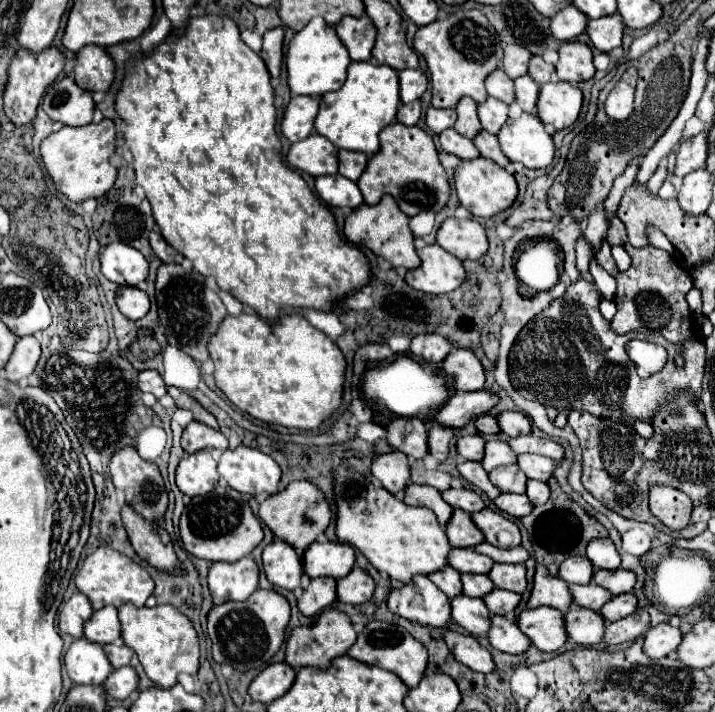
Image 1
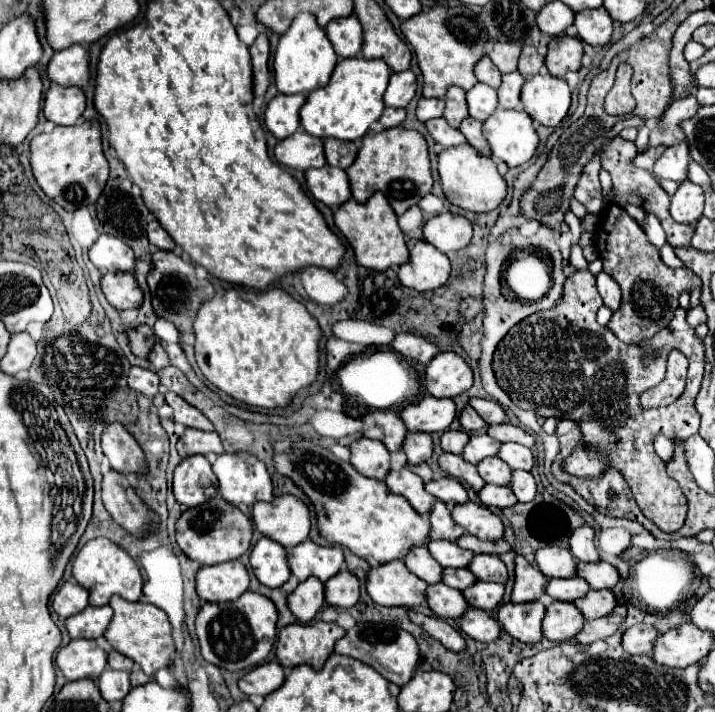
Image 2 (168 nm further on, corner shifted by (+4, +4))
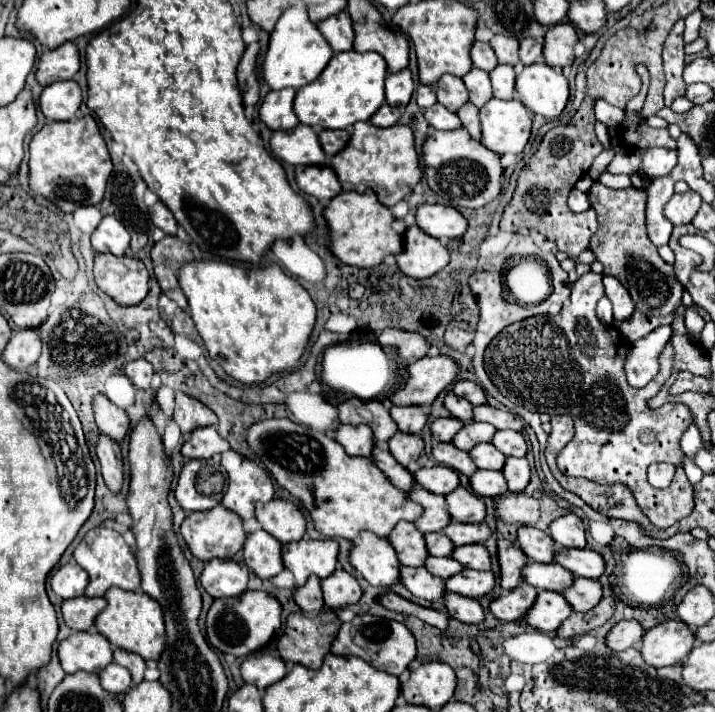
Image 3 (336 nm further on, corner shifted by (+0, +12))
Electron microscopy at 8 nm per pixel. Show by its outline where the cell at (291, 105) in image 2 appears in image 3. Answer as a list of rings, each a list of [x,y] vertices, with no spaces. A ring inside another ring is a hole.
[[[292,88],[284,90],[272,90],[266,94],[262,106],[260,106],[260,120],[270,128],[294,128],[298,124],[298,118],[292,110],[294,104],[294,92]]]

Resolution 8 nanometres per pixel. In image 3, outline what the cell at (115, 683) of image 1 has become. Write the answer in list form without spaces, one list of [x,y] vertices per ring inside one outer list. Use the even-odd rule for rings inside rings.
[[[114,662],[108,664],[108,668],[104,668],[104,670],[100,672],[100,680],[102,680],[104,688],[106,688],[108,692],[112,692],[112,694],[126,692],[128,686],[130,686],[130,682],[132,682],[132,678],[128,676],[128,670],[122,668],[120,664],[114,664]]]

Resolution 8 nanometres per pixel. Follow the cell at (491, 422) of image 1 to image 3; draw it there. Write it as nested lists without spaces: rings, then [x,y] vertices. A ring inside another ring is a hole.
[[[448,392],[446,398],[444,398],[444,406],[458,420],[462,420],[462,422],[470,422],[472,420],[472,404],[468,400],[458,398],[456,394]]]

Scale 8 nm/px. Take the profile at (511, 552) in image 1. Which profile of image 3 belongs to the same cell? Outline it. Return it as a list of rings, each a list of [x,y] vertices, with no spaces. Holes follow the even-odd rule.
[[[450,522],[446,528],[442,528],[442,534],[446,534],[456,546],[460,546],[460,544],[484,542],[492,534],[492,530],[484,522],[480,522],[480,524]]]

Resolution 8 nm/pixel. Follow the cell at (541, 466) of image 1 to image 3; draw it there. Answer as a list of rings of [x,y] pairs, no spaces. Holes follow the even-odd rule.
[[[496,430],[492,436],[492,444],[504,454],[504,456],[526,456],[526,442],[520,432],[514,430]]]

